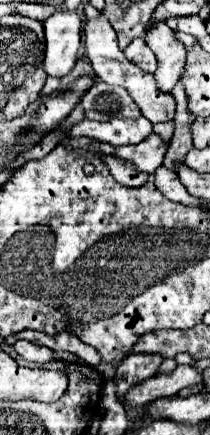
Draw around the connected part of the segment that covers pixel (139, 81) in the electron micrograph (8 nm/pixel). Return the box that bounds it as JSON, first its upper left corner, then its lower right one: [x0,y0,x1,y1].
[83,16,175,124]

